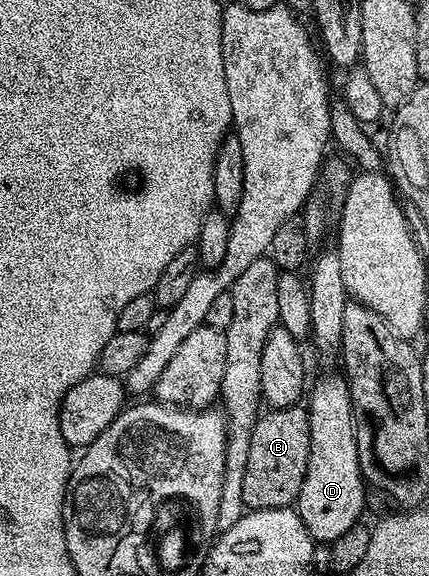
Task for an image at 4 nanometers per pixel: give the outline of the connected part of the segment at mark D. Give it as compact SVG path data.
M340 372L325 373L314 385L312 382L307 393L307 408L311 423L311 455L307 459L307 475L295 508L314 542L331 543L362 520L367 490L367 482L359 467L351 391L344 376Z

